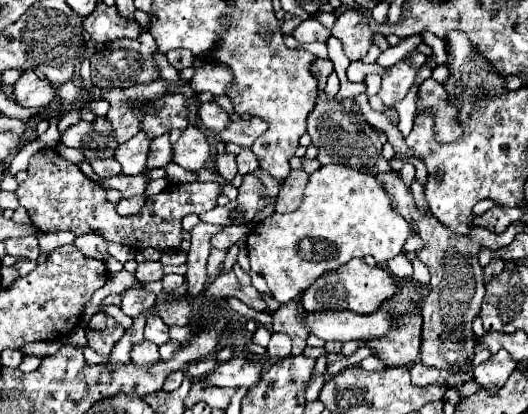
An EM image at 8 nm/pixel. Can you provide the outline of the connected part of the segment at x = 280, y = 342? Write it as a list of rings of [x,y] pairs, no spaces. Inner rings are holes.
[[[274,333],[270,343],[268,343],[268,355],[270,357],[278,357],[278,359],[284,359],[290,355],[290,349],[292,349],[292,341],[288,335],[284,333]]]

